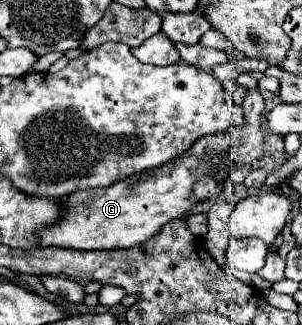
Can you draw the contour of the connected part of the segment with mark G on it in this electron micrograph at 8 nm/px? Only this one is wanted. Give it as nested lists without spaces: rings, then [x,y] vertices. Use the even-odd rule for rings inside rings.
[[[250,89],[242,102],[244,110],[244,125],[232,125],[230,129],[226,129],[224,133],[216,133],[216,135],[206,135],[202,139],[198,139],[190,149],[186,149],[182,155],[178,155],[174,161],[160,165],[158,169],[150,169],[146,173],[134,173],[130,177],[126,177],[126,181],[116,181],[114,185],[106,187],[106,189],[86,189],[86,191],[78,191],[72,193],[66,201],[68,211],[64,215],[64,219],[58,225],[46,227],[40,233],[40,243],[42,247],[48,245],[56,245],[56,247],[68,247],[68,249],[130,249],[132,245],[140,245],[146,243],[150,237],[158,235],[162,231],[162,225],[166,225],[172,219],[182,219],[184,215],[188,215],[188,211],[196,205],[196,197],[194,197],[194,185],[206,175],[214,175],[220,167],[228,167],[228,171],[232,173],[238,167],[244,165],[252,165],[252,161],[260,159],[264,153],[264,99],[260,97],[260,93],[256,89]]]

